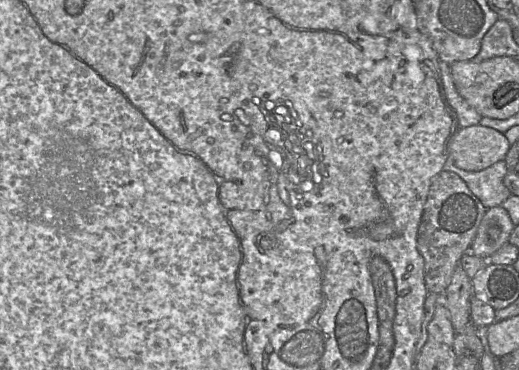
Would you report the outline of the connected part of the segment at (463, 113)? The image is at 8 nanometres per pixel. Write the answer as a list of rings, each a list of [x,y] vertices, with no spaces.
[[[439,59],[439,70],[446,101],[455,113],[458,125],[467,127],[479,124],[482,116],[458,93],[450,72],[450,65]]]

